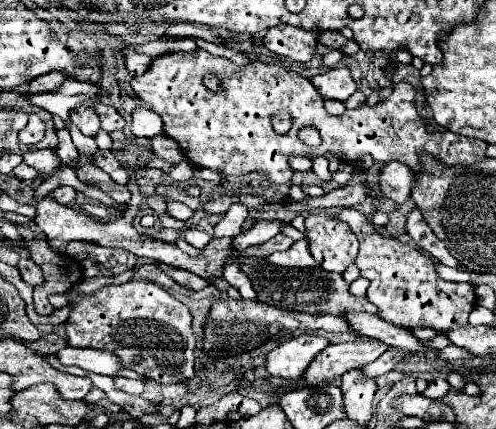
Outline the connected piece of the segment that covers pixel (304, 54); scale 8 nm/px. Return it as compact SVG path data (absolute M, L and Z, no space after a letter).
M281 23L267 31L267 35L263 37L263 43L269 51L273 51L277 55L289 57L299 63L307 63L315 55L317 33L295 27L295 25Z

